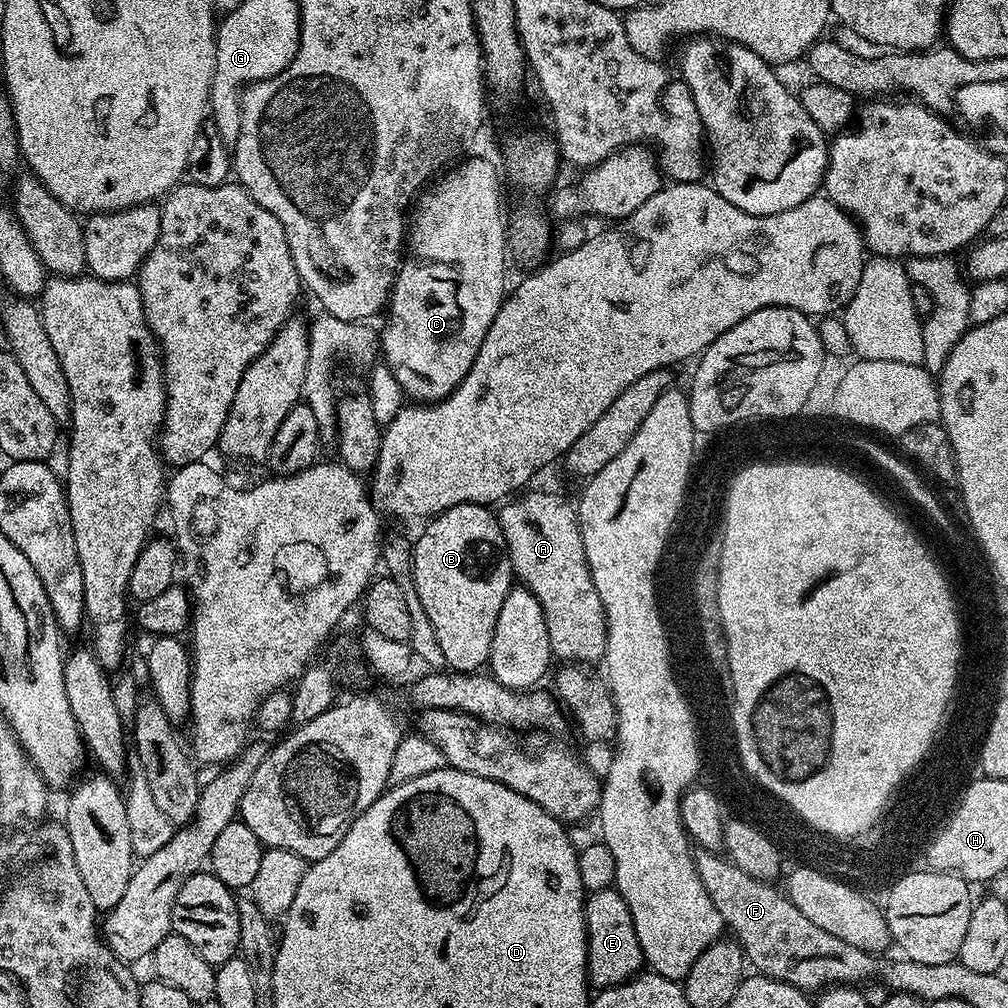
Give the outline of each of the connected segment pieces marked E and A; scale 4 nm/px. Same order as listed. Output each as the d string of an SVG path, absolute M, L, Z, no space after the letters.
M615 887L587 893L584 921L588 927L588 983L593 989L613 988L641 975L646 961L638 942L638 930L634 930L630 906L626 906Z
M527 492L505 503L501 507L505 508L499 509L498 512L515 579L523 582L540 599L540 605L546 614L546 630L550 634L550 646L557 657L565 656L563 659L568 662L599 661L608 649L608 623L604 617L602 598L598 598L598 590L594 586L594 578L586 562L586 550L582 546L577 509L573 505L571 508L556 492Z

